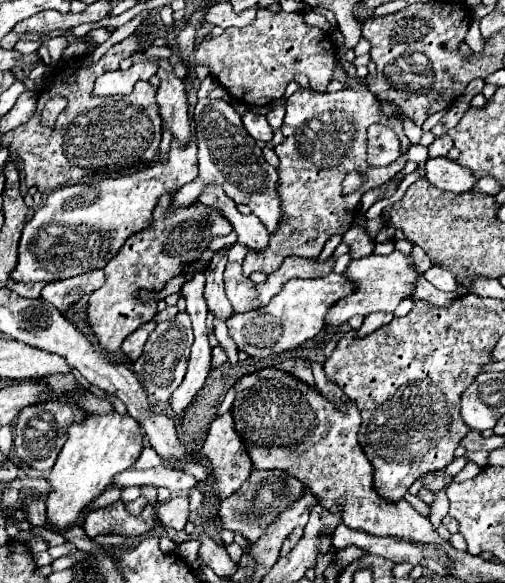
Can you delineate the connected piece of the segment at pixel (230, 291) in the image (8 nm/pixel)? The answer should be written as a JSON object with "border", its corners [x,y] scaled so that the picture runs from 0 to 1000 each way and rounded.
{"border":[[[465,419],[453,432],[450,432],[450,456],[446,456],[446,504],[453,511],[453,518],[461,521],[465,535],[497,535],[505,528],[517,525],[517,518],[509,515],[509,501],[505,501],[505,487],[497,484],[497,477],[481,473],[481,446],[489,439],[489,422],[485,419]]]}

